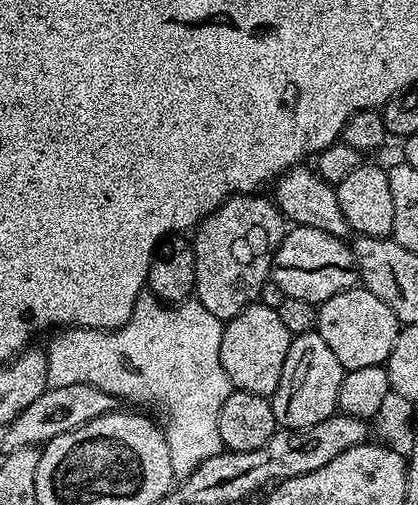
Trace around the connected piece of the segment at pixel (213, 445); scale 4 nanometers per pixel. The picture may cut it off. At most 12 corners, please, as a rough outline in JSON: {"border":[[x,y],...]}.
{"border":[[137,297],[121,328],[65,328],[51,388],[154,404],[174,477],[223,451],[225,324]]}

